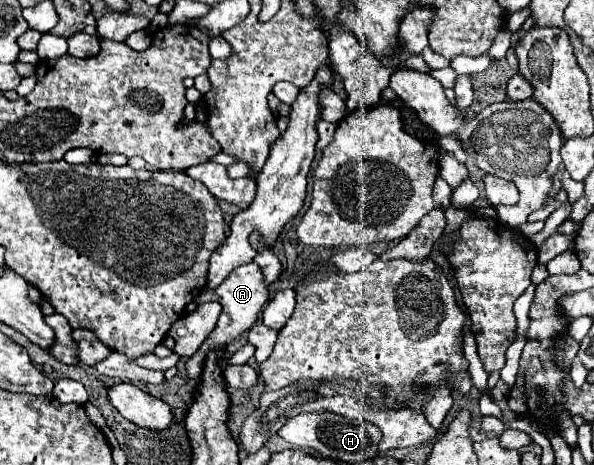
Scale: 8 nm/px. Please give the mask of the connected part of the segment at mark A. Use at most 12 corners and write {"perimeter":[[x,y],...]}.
{"perimeter":[[257,263],[241,265],[197,303],[223,311],[201,349],[187,359],[199,379],[205,355],[255,325],[269,301]]}

